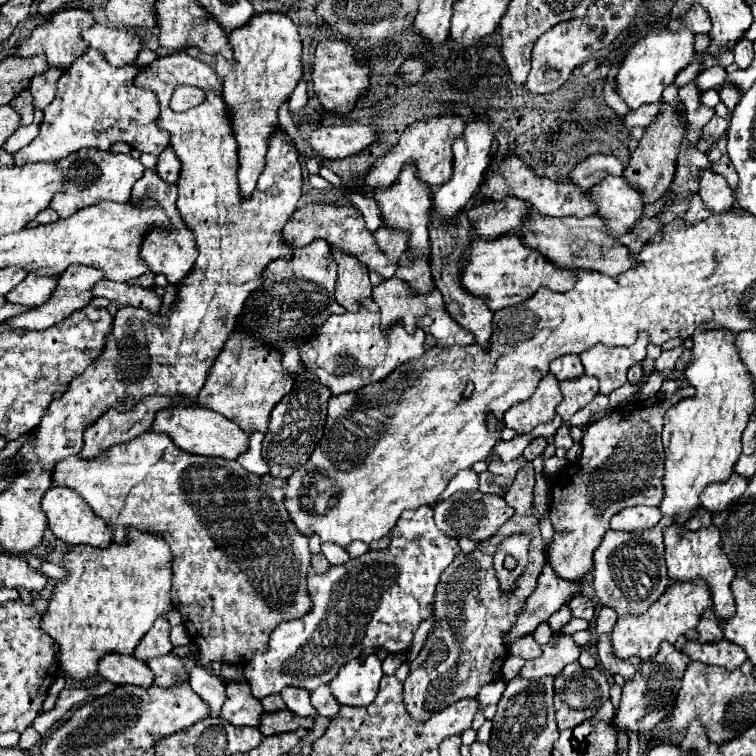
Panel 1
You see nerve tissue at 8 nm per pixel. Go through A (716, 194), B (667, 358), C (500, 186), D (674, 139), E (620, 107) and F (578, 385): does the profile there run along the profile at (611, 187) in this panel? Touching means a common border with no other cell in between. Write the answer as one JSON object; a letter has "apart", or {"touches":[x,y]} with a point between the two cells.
{"A":"apart","B":"apart","C":{"touches":[591,202]},"D":{"touches":[636,189]},"E":"apart","F":"apart"}

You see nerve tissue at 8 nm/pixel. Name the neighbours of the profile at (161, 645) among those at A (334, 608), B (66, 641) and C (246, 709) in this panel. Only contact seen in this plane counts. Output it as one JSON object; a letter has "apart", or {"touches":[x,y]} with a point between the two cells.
{"A":"apart","B":{"touches":[146,632]},"C":"apart"}

